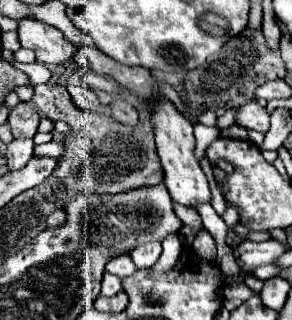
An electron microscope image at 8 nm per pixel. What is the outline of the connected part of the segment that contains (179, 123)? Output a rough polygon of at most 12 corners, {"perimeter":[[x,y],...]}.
{"perimeter":[[166,98],[154,120],[164,184],[188,208],[210,202],[192,122]]}

